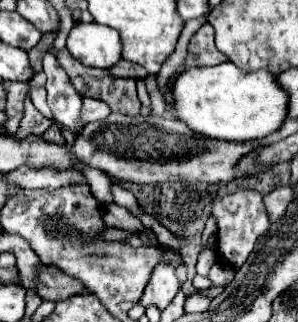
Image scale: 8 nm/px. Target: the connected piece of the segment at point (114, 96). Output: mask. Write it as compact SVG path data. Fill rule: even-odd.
M67 50L55 52L55 56L59 64L65 68L65 72L69 74L73 88L81 96L97 98L109 104L111 112L129 114L129 116L135 116L141 112L141 102L137 98L137 88L133 78L115 78L107 70L95 70L95 68L83 66Z

